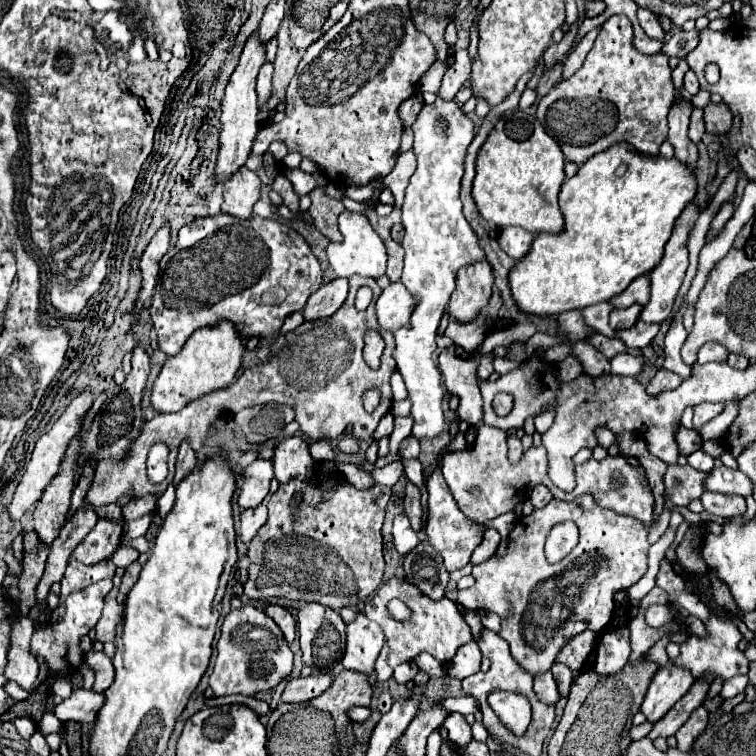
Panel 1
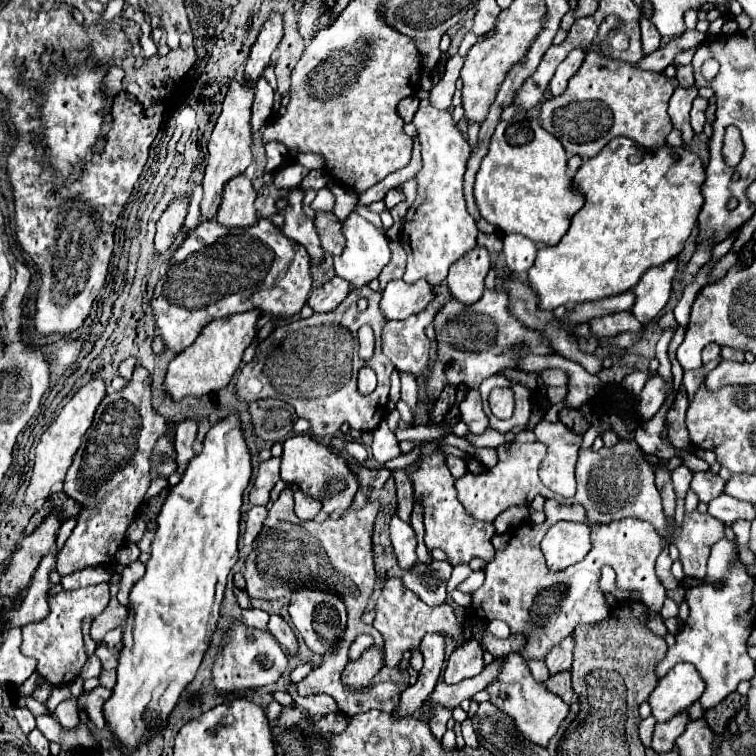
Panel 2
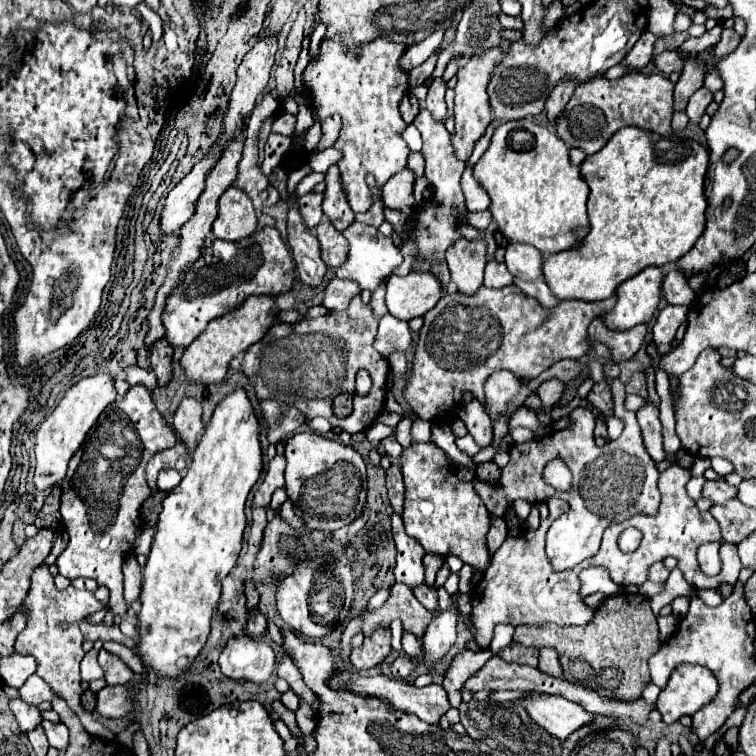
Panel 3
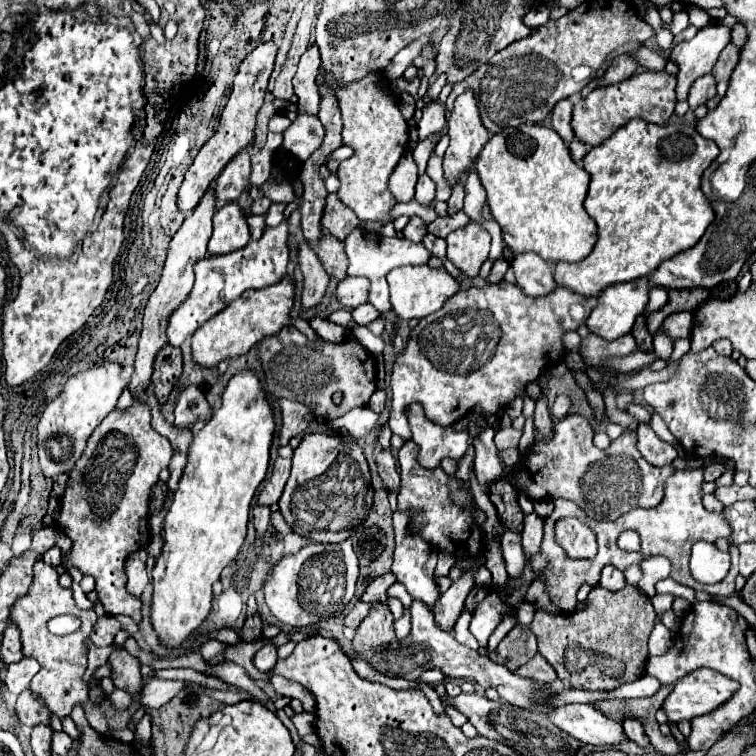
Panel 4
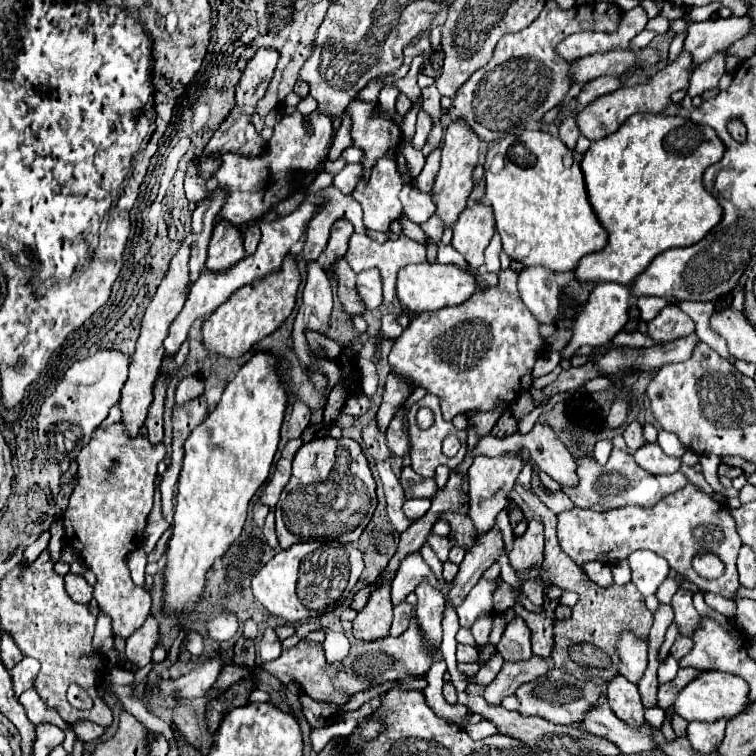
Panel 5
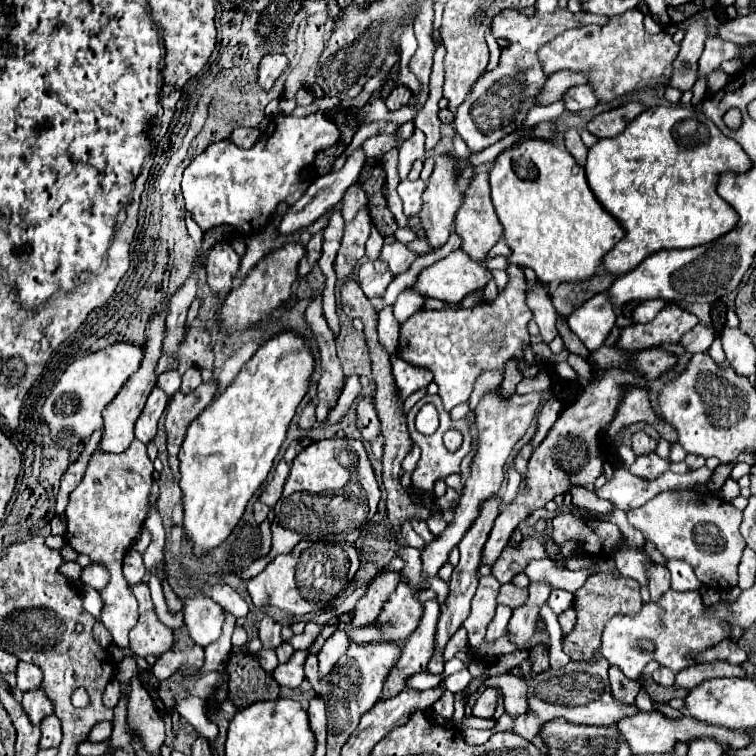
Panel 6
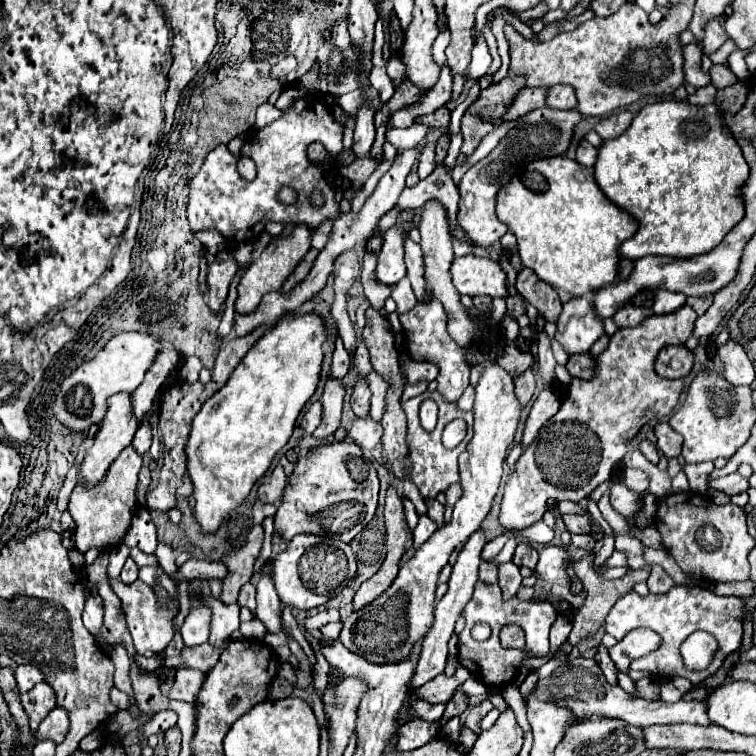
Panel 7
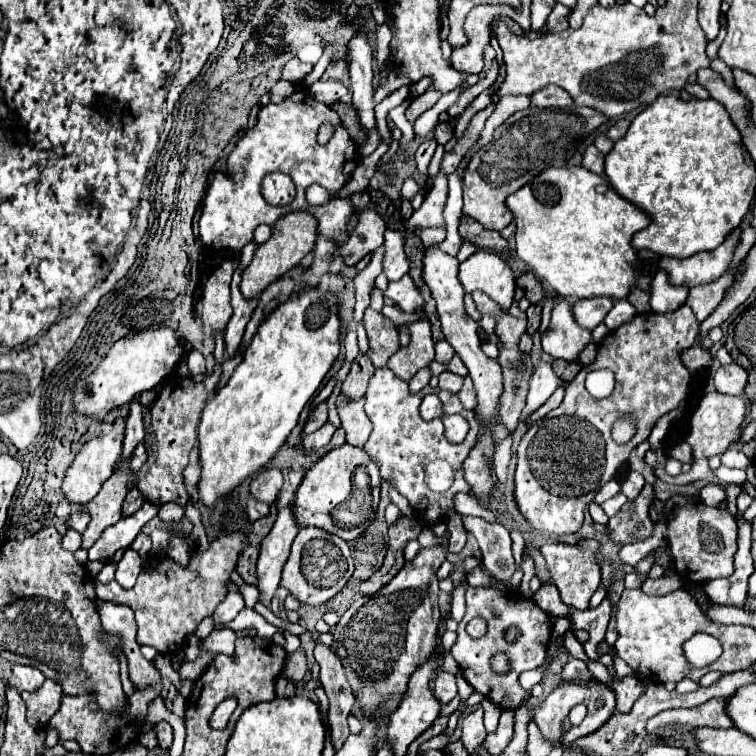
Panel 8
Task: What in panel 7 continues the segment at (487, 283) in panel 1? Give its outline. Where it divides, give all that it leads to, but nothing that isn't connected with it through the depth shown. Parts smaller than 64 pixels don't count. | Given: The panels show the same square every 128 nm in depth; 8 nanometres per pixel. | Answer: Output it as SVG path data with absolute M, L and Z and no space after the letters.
M538 108L524 116L524 126L508 132L506 138L478 164L474 164L460 180L460 212L458 226L466 232L466 236L482 248L494 246L504 234L506 226L496 218L496 192L502 182L506 182L514 168L526 160L546 158L546 156L562 156L570 144L572 130L580 122L582 114L578 110L554 110L554 108Z

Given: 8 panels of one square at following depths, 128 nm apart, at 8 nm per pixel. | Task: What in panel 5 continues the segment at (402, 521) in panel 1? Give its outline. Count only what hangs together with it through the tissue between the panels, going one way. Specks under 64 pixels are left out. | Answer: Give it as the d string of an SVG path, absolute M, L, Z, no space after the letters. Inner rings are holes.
M404 500L404 514L408 520L422 518L430 508L430 500ZM426 580L420 582L414 590L418 596L416 604L416 616L418 624L422 628L422 634L426 636L426 642L430 648L438 648L442 640L442 612L444 612L444 594L436 590Z

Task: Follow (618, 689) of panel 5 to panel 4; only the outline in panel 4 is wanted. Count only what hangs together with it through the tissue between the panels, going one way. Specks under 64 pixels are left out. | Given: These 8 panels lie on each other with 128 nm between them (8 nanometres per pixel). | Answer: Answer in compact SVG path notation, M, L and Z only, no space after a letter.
M626 718L624 720L624 732L626 732L626 736L634 742L634 744L638 744L640 748L648 748L650 746L650 742L648 742L648 736L644 734L644 730L642 730L642 724L638 722L638 720L634 720L634 718Z

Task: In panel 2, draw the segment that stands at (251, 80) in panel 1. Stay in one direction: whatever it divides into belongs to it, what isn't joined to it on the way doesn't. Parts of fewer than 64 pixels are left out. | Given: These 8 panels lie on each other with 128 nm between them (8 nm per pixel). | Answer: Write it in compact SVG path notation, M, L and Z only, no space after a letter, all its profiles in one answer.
M238 74L228 88L228 94L224 98L222 104L222 114L214 126L212 138L208 142L208 166L206 166L206 176L202 182L204 188L204 198L202 198L202 220L212 218L212 214L218 210L220 206L220 198L222 198L222 190L224 184L242 174L252 162L252 128L250 128L250 116L252 116L252 100L254 100L254 88L244 80L242 74Z

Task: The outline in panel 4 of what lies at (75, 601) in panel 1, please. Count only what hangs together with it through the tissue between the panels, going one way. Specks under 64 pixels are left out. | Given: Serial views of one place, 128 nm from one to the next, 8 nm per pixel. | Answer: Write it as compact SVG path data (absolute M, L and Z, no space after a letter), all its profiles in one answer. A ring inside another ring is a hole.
M38 560L34 564L34 580L30 584L30 590L28 590L26 598L16 600L14 608L10 610L10 618L20 628L22 654L32 656L40 662L40 672L30 682L32 692L42 696L44 704L60 718L68 716L76 704L82 704L82 708L86 712L86 720L90 722L90 726L94 730L98 730L102 736L106 736L108 730L110 730L108 724L106 724L106 718L104 718L102 710L88 700L88 686L82 682L82 676L86 672L86 646L84 646L84 640L88 638L90 628L98 620L96 612L78 608L76 602L74 602L74 596L72 596L72 588L62 588L58 584L58 572L52 566L48 566L46 562ZM58 614L74 614L82 620L82 626L76 632L72 632L70 636L50 634L48 628L46 628L46 622L50 618L58 616Z

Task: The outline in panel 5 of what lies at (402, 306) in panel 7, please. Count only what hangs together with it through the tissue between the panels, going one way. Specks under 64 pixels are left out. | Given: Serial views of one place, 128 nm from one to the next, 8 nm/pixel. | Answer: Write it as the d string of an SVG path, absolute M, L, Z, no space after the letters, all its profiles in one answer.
M384 314L384 316L382 316L380 336L386 340L386 338L398 338L400 334L402 334L402 328L398 326L396 316L394 316L394 314Z

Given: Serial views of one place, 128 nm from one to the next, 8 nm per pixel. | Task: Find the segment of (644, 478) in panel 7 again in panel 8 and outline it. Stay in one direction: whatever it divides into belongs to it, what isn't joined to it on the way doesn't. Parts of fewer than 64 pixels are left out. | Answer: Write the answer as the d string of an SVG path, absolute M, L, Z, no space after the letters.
M630 472L628 474L628 478L624 480L624 484L622 484L622 492L626 494L626 498L630 498L630 500L634 500L638 494L640 494L640 490L644 488L644 478L642 478L642 474L638 474L638 472Z

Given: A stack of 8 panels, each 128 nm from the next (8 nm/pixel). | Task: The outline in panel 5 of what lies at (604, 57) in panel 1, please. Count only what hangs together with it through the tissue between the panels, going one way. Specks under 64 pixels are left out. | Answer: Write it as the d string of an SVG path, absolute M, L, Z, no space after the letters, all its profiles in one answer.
M682 52L676 62L668 64L666 68L662 68L660 72L656 72L650 80L646 80L644 84L636 84L636 86L622 86L618 88L616 92L610 92L610 94L604 94L600 96L598 100L592 100L588 106L584 106L578 116L576 116L576 122L578 122L578 128L580 128L580 134L586 136L588 140L600 140L600 138L606 138L608 134L616 132L626 118L630 118L632 114L638 114L638 112L648 112L648 114L662 114L668 106L670 106L670 96L676 92L676 90L682 90L682 88L688 88L688 80L690 80L690 54L688 52Z

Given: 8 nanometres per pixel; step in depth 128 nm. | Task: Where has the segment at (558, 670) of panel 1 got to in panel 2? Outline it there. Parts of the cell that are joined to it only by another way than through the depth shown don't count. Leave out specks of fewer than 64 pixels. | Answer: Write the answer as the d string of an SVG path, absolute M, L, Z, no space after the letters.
M558 672L558 674L554 674L554 676L546 682L546 688L548 688L552 694L560 696L566 704L578 702L578 698L576 698L576 694L574 694L574 690L572 690L572 686L570 686L570 672Z

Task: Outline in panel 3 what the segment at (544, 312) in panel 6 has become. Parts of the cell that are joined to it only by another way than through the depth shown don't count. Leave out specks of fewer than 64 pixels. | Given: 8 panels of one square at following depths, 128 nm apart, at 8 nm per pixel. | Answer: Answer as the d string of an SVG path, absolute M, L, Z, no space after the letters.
M510 242L506 246L504 262L508 270L520 280L542 278L542 254L530 244Z

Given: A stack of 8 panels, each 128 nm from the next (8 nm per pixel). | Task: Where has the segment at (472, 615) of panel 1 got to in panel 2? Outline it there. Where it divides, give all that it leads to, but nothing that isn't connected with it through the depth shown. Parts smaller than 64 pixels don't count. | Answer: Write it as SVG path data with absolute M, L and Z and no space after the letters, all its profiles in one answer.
M482 626L482 646L494 656L494 658L502 658L510 652L518 652L518 648L524 644L524 636L510 636L510 638L496 638L488 632L486 626Z

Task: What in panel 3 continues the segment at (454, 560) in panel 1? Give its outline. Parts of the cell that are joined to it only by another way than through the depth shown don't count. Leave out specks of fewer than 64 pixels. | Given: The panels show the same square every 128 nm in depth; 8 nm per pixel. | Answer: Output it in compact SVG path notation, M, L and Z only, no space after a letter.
M412 442L412 446L402 452L400 464L406 484L402 512L406 534L414 536L426 552L458 556L462 562L484 572L490 564L490 550L486 544L490 516L474 488L470 488L470 482L464 482L454 474L444 450L432 442Z

